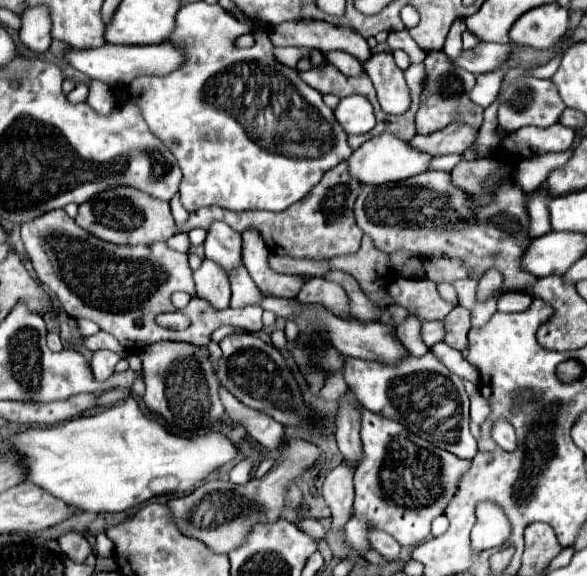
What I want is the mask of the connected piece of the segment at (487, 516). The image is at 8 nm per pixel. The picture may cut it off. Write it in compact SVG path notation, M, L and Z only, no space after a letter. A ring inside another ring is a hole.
M483 502L477 508L477 524L471 530L471 548L483 552L488 548L499 548L509 538L509 520L505 520L503 510L497 504Z

